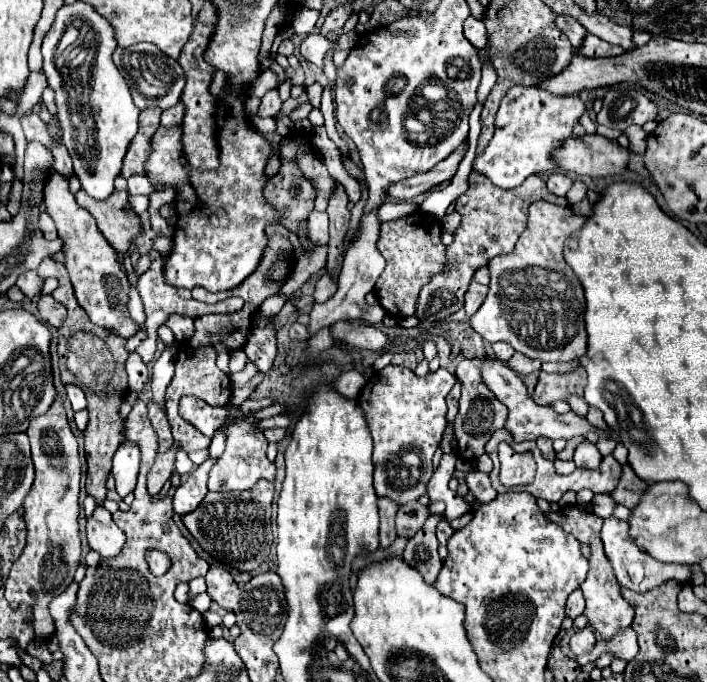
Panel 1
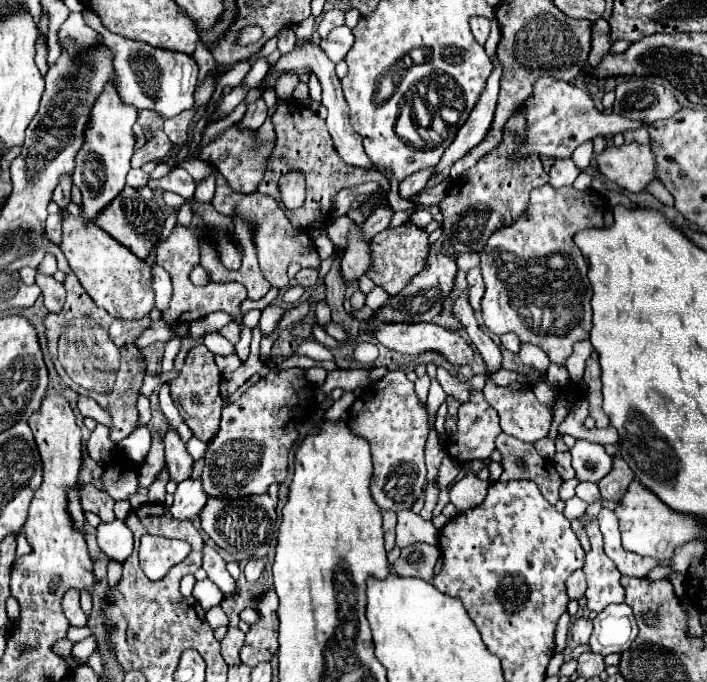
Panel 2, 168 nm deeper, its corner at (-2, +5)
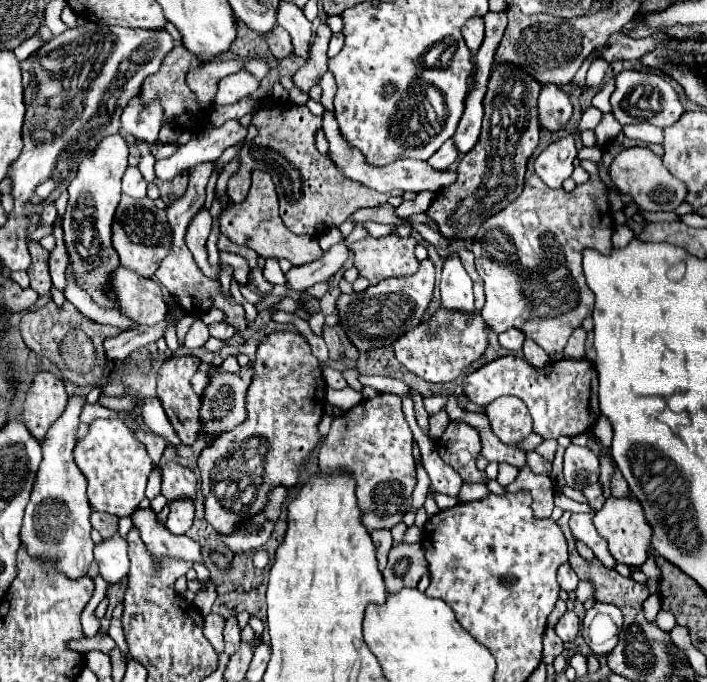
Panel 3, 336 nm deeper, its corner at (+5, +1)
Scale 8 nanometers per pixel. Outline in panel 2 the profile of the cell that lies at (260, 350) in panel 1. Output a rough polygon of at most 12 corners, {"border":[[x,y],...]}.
{"border":[[269,305],[261,315],[261,331],[271,333],[285,310]]}

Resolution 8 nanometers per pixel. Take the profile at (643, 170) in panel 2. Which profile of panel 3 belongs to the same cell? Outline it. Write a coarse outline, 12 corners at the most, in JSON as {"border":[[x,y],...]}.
{"border":[[648,147],[624,149],[608,177],[644,211],[674,211],[686,185]]}

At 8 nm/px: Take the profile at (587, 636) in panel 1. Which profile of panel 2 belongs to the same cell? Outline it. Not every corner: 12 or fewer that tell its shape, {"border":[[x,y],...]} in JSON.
{"border":[[579,617],[571,625],[571,639],[585,645],[593,631],[591,619]]}

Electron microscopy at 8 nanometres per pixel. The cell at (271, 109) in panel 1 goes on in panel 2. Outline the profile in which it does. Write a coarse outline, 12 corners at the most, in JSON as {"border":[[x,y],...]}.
{"border":[[265,101],[247,107],[235,125],[257,131],[267,117]]}

